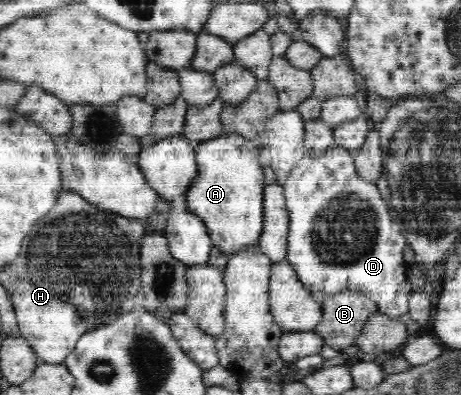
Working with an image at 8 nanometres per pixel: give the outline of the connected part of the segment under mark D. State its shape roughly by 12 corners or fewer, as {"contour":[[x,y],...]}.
{"contour":[[356,149],[283,184],[287,261],[312,297],[358,289],[399,319],[406,237]]}

